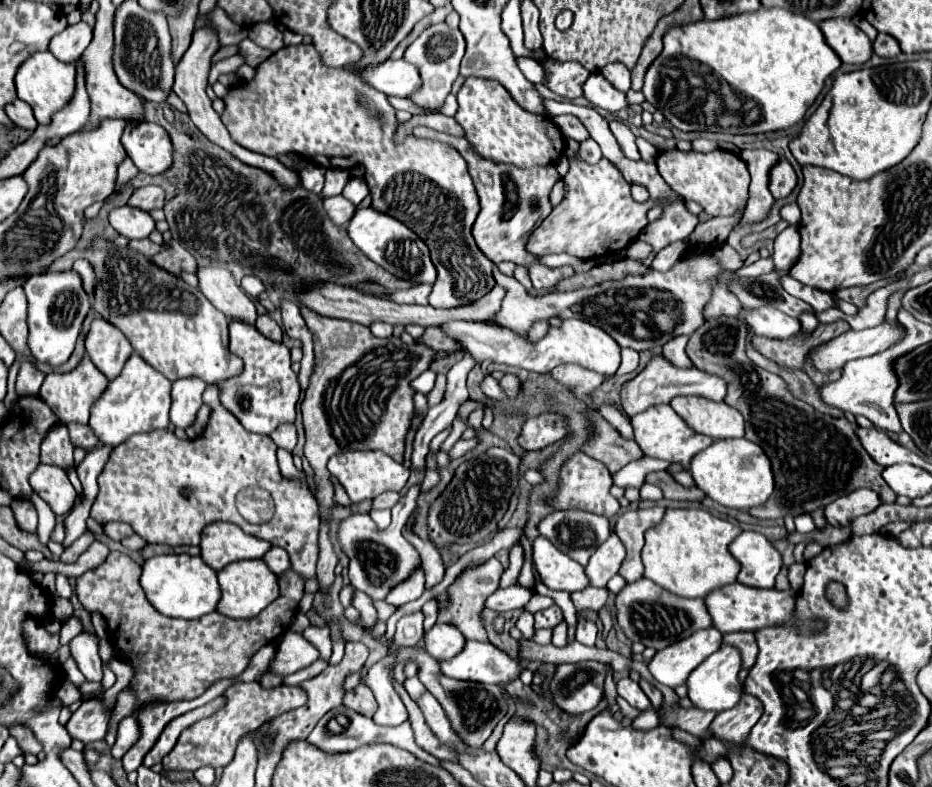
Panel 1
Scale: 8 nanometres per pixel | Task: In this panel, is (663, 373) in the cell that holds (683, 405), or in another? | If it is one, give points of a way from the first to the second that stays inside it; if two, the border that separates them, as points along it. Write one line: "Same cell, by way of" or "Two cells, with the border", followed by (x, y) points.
Two cells, with the border (669, 404), (670, 400), (676, 398), (676, 396), (702, 396), (716, 402), (724, 401)

